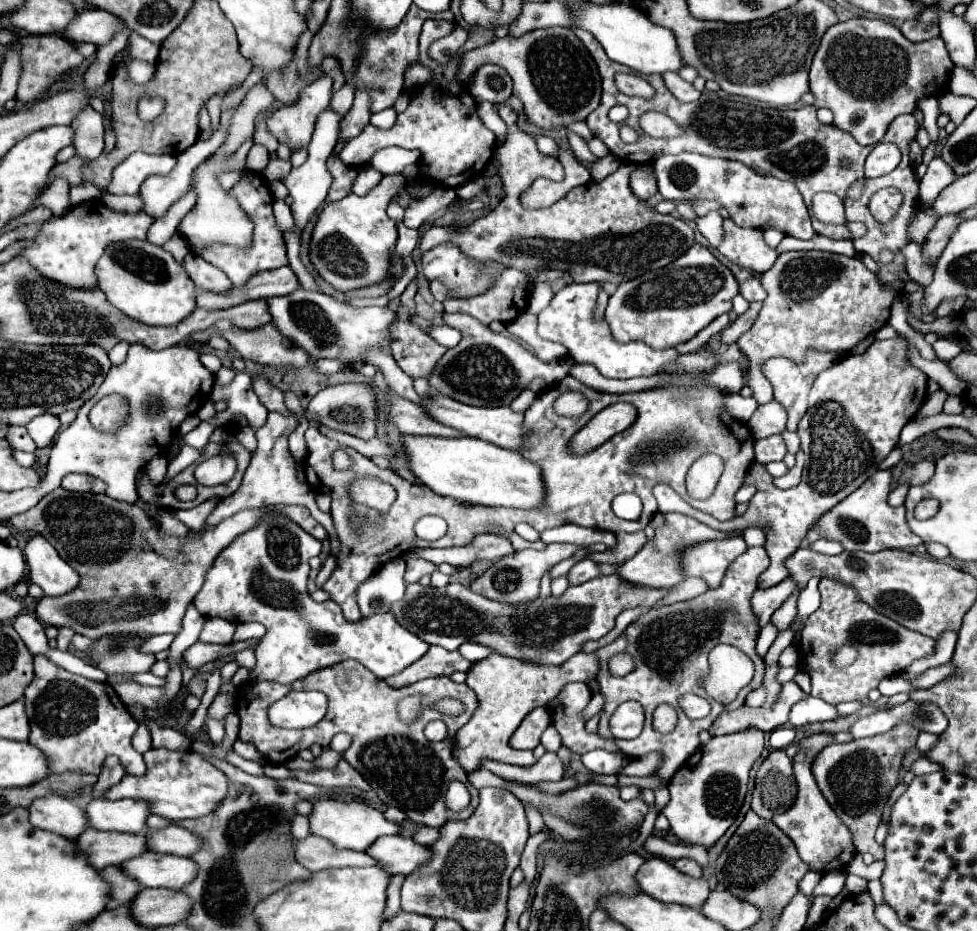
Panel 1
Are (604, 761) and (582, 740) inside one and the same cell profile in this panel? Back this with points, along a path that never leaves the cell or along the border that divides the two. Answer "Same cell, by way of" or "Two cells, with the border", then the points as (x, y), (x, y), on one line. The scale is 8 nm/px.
Two cells, with the border (581, 755), (584, 755), (586, 754), (586, 752), (591, 752), (592, 750), (597, 749), (619, 751)

